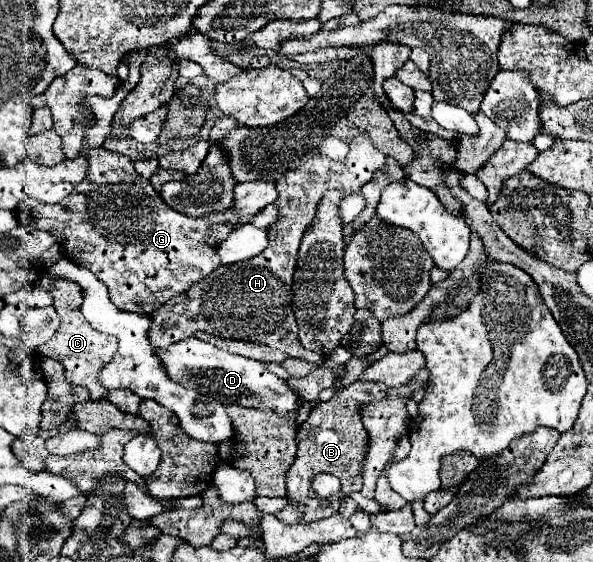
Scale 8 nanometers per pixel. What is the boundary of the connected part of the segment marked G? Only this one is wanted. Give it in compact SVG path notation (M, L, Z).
M93 149L89 153L87 177L63 199L61 203L47 205L35 199L21 203L23 211L17 211L21 223L31 223L35 229L57 231L63 237L63 253L69 261L87 267L99 281L103 281L109 289L109 299L117 309L133 311L139 315L151 315L159 305L167 303L171 297L183 293L193 283L205 279L213 269L221 265L221 259L215 257L217 247L209 245L209 237L215 225L241 227L249 223L249 219L259 213L263 207L277 199L275 183L253 181L253 183L237 183L235 185L235 207L231 211L219 211L215 215L207 215L205 219L191 219L187 215L179 215L179 211L167 207L161 195L151 187L147 179L143 179L135 169L129 157L111 153L105 149Z

